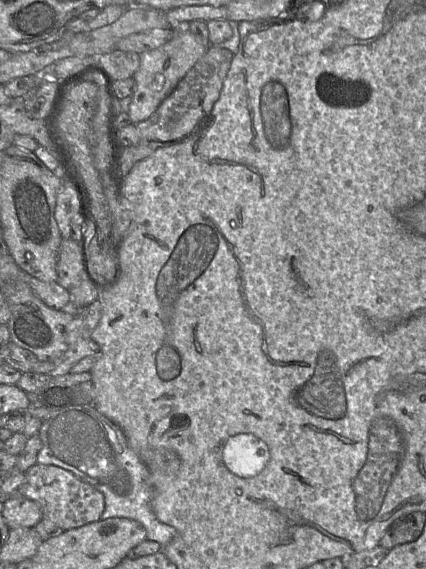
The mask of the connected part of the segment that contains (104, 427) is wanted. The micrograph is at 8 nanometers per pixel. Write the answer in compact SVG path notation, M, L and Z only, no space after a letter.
M73 405L49 411L49 418L41 423L39 437L42 448L37 455L37 463L65 469L100 491L105 498L101 519L123 517L135 520L145 528L146 539L157 541L162 548L176 536L177 530L159 521L151 508L153 483L148 468L129 446L123 431L102 415L94 405Z

